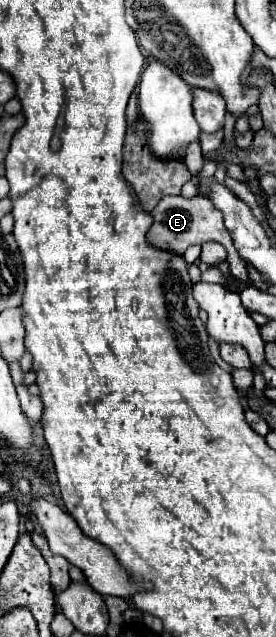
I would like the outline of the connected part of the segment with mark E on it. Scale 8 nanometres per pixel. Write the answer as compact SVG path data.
M166 196L158 202L156 210L152 212L152 226L148 230L146 240L150 242L150 246L160 248L160 250L170 250L178 256L184 254L184 250L192 244L204 244L204 242L218 242L226 248L228 252L228 264L230 264L230 274L238 280L248 282L248 272L246 272L246 264L238 258L236 250L234 250L234 242L224 226L222 220L222 212L214 206L214 202L210 202L208 198L202 196L194 196L194 198L184 198L184 196Z

